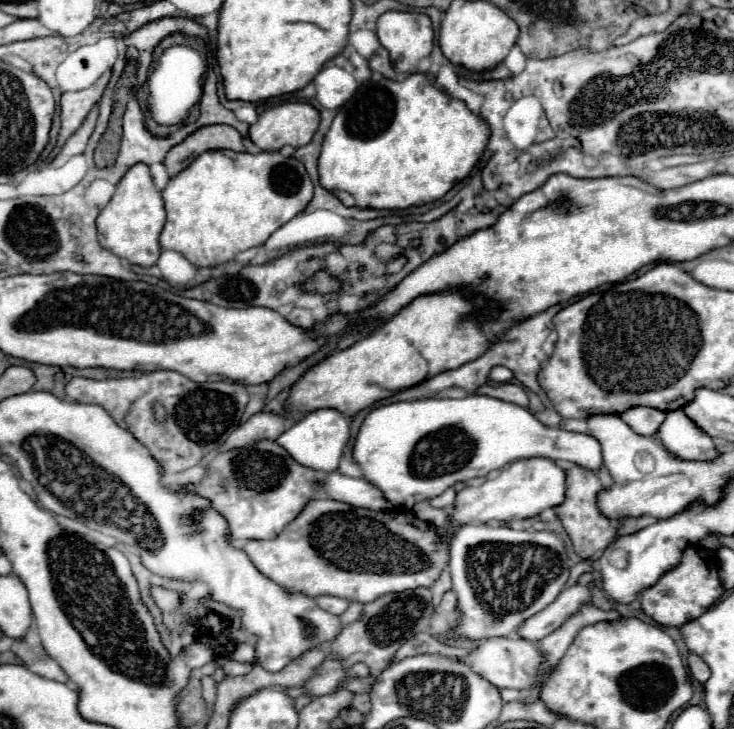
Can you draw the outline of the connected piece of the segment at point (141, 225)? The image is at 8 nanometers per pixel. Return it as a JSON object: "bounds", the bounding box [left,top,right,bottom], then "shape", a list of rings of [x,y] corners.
{"bounds":[96,164,166,268],"shape":[[[134,164],[126,172],[126,176],[118,182],[112,200],[96,220],[98,242],[102,244],[102,248],[110,250],[118,258],[124,258],[132,264],[148,268],[148,266],[154,266],[160,256],[158,238],[164,228],[164,222],[166,222],[164,202],[152,182],[150,168],[146,164]]]}

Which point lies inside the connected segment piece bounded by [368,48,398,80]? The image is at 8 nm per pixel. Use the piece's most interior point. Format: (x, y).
(380, 63)

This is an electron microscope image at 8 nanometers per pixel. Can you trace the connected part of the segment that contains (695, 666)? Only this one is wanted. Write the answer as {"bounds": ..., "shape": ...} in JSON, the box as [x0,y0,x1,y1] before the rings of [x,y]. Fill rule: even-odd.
{"bounds":[688,654,710,684],"shape":[[[690,654],[690,656],[688,656],[688,668],[690,668],[692,676],[694,676],[700,684],[704,684],[704,682],[710,678],[710,668],[706,666],[706,662],[704,662],[700,656]]]}

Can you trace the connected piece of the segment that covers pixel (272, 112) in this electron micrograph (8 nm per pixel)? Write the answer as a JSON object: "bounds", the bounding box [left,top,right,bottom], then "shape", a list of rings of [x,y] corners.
{"bounds":[250,102,318,152],"shape":[[[286,102],[260,114],[258,122],[250,126],[250,140],[264,152],[278,152],[284,146],[306,146],[316,128],[318,110],[302,102]]]}

